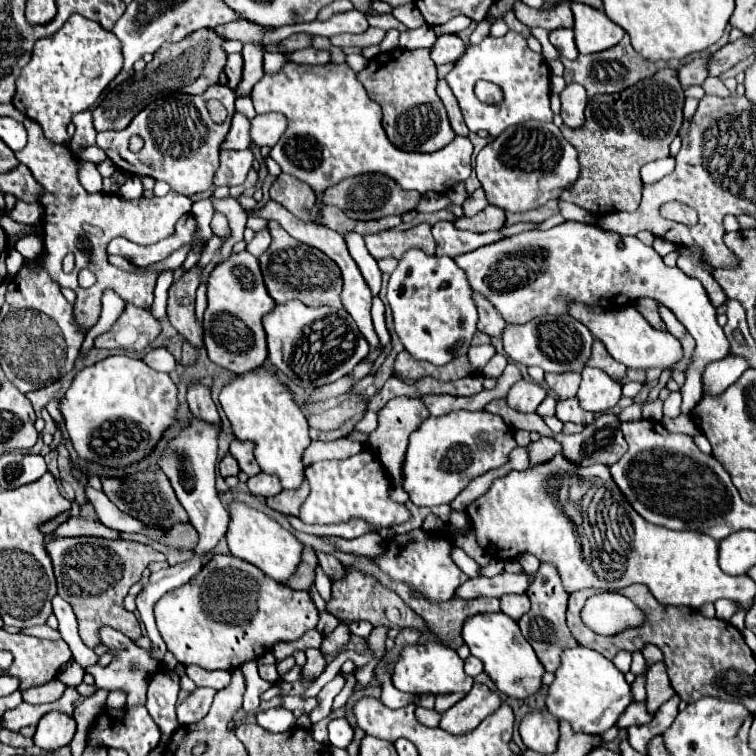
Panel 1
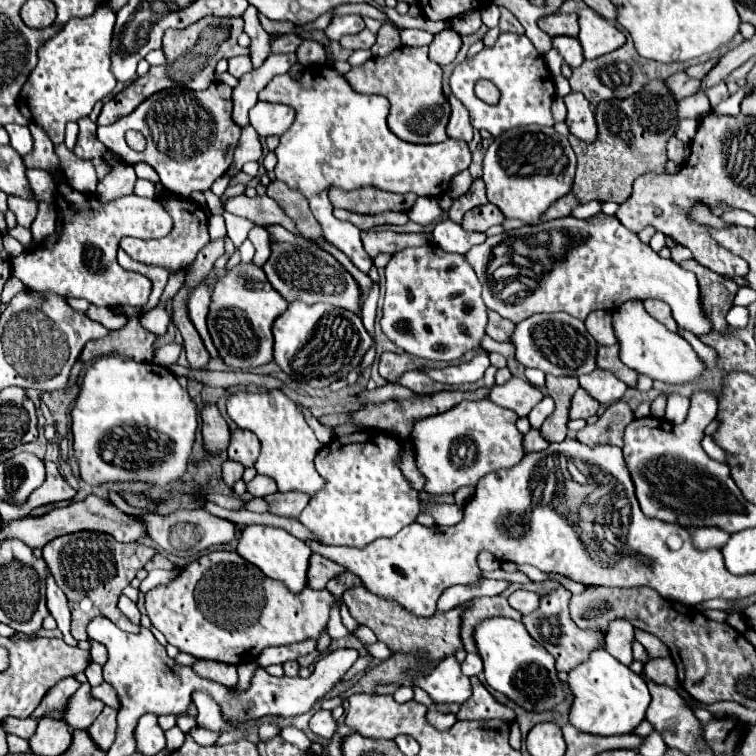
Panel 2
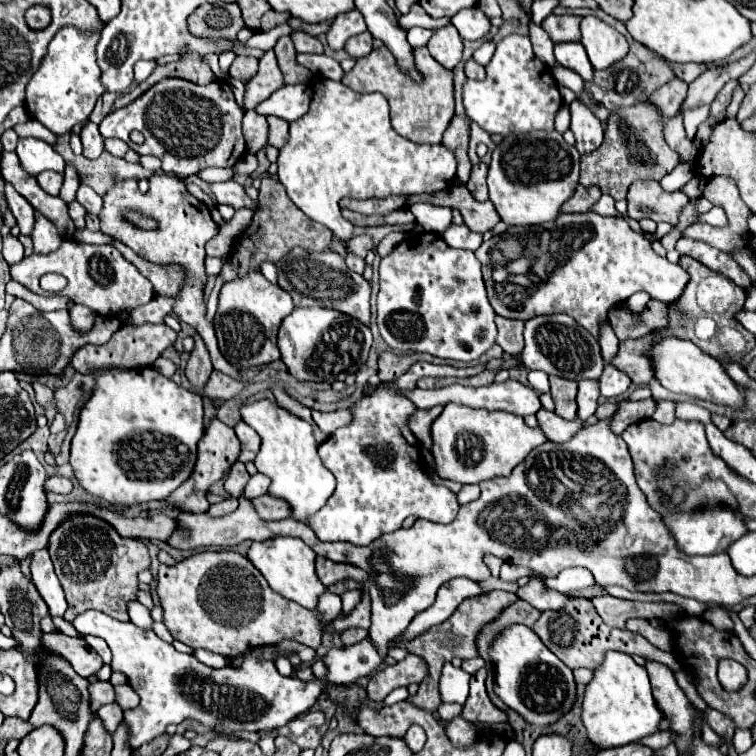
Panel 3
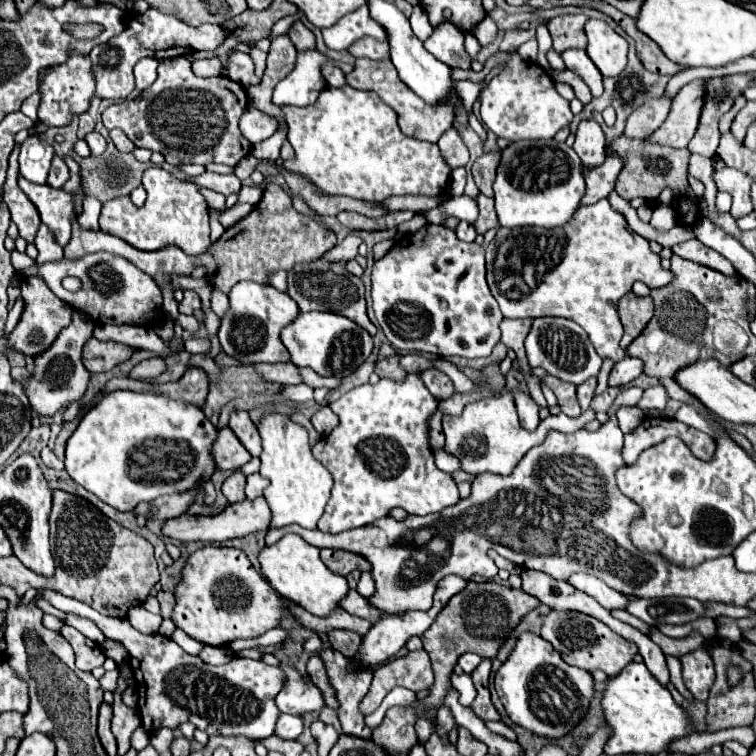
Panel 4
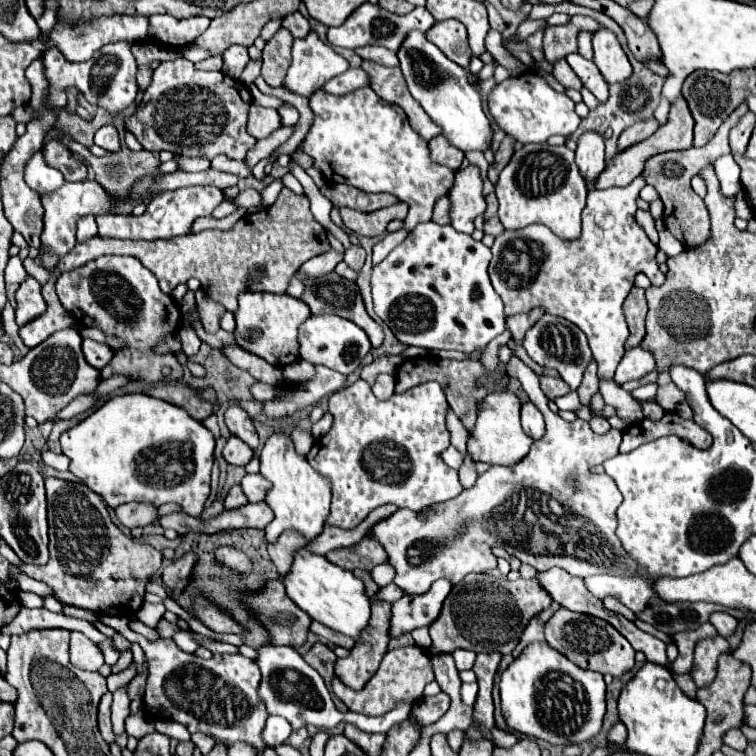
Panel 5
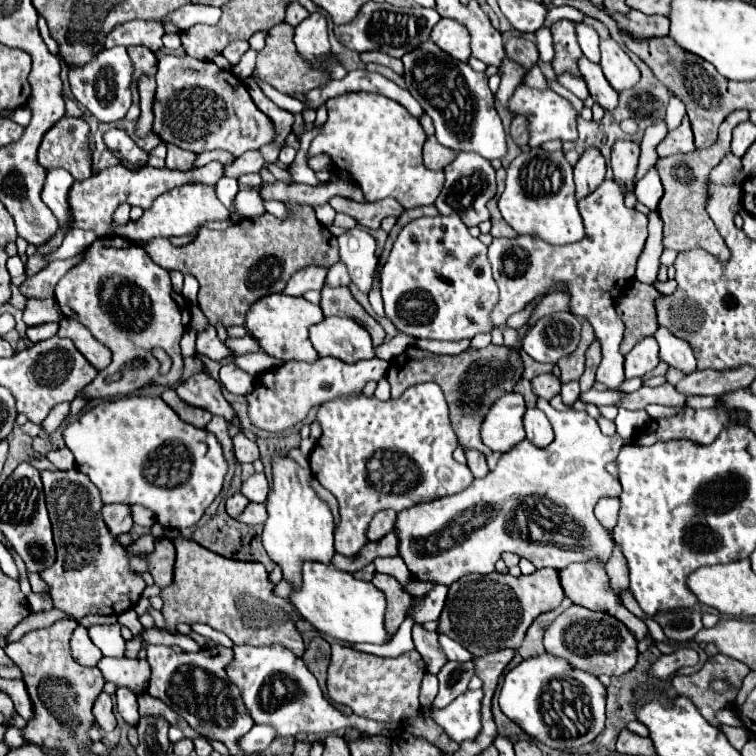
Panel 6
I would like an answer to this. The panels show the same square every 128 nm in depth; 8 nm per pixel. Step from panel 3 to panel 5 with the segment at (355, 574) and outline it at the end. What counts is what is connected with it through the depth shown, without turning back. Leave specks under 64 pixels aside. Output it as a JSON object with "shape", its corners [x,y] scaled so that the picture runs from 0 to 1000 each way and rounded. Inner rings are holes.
{"shape":[[[481,712],[479,717],[463,722],[463,725],[450,725],[450,728],[439,728],[431,733],[431,738],[455,751],[455,754],[468,754],[468,751],[479,751],[479,754],[492,754],[497,746],[511,743],[511,728],[500,714],[489,714]]]}

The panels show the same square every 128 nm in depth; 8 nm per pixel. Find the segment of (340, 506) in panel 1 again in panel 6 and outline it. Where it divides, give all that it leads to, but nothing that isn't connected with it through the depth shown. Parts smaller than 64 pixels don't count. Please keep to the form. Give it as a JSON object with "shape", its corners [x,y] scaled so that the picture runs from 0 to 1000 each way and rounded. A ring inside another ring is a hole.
{"shape":[[[574,505],[542,511],[529,526],[511,532],[495,524],[484,526],[479,521],[463,526],[444,526],[421,540],[418,558],[426,566],[426,577],[421,579],[407,608],[415,632],[431,648],[437,648],[450,667],[450,693],[442,704],[442,722],[444,730],[450,730],[452,735],[468,735],[471,730],[476,730],[476,725],[481,725],[489,717],[484,704],[497,677],[513,672],[532,677],[550,667],[603,653],[619,646],[627,635],[622,619],[606,614],[598,606],[598,598],[603,595],[606,585],[603,574],[595,566],[587,521],[582,511]]]}

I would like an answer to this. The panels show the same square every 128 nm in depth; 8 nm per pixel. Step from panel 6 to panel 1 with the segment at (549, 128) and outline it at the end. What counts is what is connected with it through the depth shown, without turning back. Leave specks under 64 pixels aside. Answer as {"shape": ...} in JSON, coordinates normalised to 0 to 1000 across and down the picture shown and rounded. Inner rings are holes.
{"shape":[[[672,42],[664,50],[640,50],[630,61],[619,61],[616,71],[601,85],[601,90],[590,98],[590,108],[598,116],[616,167],[624,175],[643,172],[648,180],[661,180],[669,169],[680,164],[693,164],[698,159],[714,159],[714,161],[730,161],[730,146],[728,146],[728,90],[717,71],[704,69],[696,58],[696,50],[690,50],[683,42]],[[630,106],[646,106],[664,116],[667,132],[664,138],[638,138],[627,127],[627,111]]]}

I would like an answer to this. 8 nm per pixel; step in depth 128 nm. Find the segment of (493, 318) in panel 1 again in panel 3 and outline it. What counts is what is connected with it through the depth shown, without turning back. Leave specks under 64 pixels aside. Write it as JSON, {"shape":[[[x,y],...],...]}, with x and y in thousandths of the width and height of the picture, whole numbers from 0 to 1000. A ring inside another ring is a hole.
{"shape":[[[656,418],[656,431],[659,431],[656,455],[661,455],[667,460],[667,466],[672,466],[677,471],[688,471],[688,466],[693,460],[693,447],[690,447],[693,426]]]}

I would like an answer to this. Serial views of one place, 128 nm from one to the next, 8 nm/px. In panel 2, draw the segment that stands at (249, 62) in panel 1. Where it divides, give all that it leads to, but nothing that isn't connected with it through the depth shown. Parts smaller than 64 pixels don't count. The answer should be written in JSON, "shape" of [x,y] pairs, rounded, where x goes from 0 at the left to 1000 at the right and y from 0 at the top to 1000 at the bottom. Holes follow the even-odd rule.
{"shape":[[[328,8],[325,16],[320,19],[323,24],[323,42],[333,50],[331,56],[331,74],[333,74],[333,85],[336,90],[341,90],[352,74],[357,71],[357,56],[354,56],[354,42],[344,34],[344,26],[341,26],[341,13],[336,8]]]}

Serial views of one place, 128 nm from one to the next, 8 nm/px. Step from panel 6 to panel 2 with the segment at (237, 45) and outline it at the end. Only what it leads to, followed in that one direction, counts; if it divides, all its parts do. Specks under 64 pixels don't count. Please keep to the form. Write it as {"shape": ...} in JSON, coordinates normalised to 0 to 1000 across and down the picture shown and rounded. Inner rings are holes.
{"shape":[[[312,74],[312,77],[304,77],[302,82],[304,82],[302,95],[304,95],[310,103],[317,103],[320,98],[325,98],[325,95],[333,93],[333,79],[331,79],[331,74]]]}

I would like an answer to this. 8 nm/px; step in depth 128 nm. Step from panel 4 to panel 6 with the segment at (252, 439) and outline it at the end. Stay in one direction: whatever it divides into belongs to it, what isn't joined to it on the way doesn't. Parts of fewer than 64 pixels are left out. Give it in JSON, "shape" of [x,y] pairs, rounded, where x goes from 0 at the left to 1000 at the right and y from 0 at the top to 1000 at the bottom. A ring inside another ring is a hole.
{"shape":[[[272,489],[265,492],[265,495],[251,497],[251,500],[243,503],[243,505],[238,505],[235,513],[233,513],[233,519],[235,519],[235,524],[238,524],[246,534],[270,540],[270,542],[275,542],[278,548],[296,550],[299,556],[307,556],[307,550],[310,550],[307,537],[304,537],[304,534],[296,529],[296,524],[294,524],[294,511],[291,511],[291,505],[283,503]]]}

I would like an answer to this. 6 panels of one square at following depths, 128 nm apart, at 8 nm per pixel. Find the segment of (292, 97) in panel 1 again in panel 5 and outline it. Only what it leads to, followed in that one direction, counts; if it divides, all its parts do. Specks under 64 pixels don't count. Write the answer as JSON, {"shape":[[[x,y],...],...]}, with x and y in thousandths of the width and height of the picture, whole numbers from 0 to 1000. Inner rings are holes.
{"shape":[[[489,114],[474,116],[466,124],[439,127],[426,119],[410,127],[410,140],[418,151],[415,164],[402,185],[402,201],[418,212],[421,225],[439,235],[434,241],[455,241],[481,254],[513,254],[542,272],[537,286],[537,302],[516,307],[492,331],[493,351],[500,351],[553,296],[571,288],[574,267],[593,257],[598,249],[601,228],[582,220],[566,206],[566,188],[556,183],[540,161],[540,153],[529,140],[505,132]],[[442,233],[452,233],[452,238]]]}

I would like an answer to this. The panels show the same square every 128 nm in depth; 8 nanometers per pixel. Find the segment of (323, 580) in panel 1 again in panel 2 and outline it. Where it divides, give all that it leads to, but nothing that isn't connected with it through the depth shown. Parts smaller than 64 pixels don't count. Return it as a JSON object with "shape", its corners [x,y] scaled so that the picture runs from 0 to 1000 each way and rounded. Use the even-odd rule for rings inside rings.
{"shape":[[[439,810],[439,815],[437,815],[437,823],[434,823],[434,839],[437,839],[437,844],[452,844],[455,839],[460,839],[460,833],[455,831],[455,825],[450,823],[450,815],[447,815],[447,810]],[[499,848],[489,854],[483,854],[483,857],[488,865],[492,865],[492,868],[500,873],[507,874],[517,868],[516,858],[511,854],[511,852],[503,848]]]}

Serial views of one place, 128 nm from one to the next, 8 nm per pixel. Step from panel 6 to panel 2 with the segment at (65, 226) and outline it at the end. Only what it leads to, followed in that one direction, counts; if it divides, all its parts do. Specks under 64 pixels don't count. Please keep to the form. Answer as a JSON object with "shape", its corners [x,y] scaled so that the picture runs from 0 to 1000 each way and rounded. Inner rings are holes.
{"shape":[[[8,164],[5,167],[13,177],[13,193],[26,204],[26,206],[37,206],[45,196],[45,183],[37,172],[37,167],[21,167],[21,164]]]}

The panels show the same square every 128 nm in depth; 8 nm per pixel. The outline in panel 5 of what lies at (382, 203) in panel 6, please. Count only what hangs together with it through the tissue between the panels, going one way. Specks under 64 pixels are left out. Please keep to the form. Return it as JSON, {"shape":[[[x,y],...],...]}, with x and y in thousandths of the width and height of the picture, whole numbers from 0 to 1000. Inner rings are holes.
{"shape":[[[524,267],[513,275],[503,275],[495,280],[474,280],[466,275],[450,275],[450,286],[460,304],[479,310],[479,312],[503,312],[511,307],[511,299],[516,291],[526,288],[534,291],[540,280],[540,272],[534,267]]]}

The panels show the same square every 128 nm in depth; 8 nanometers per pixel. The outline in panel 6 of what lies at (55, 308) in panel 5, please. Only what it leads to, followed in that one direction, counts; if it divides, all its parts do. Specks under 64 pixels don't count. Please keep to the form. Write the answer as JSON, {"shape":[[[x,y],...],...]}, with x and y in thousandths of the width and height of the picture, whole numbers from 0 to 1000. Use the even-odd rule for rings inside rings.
{"shape":[[[63,426],[63,429],[50,429],[50,431],[37,434],[34,444],[37,444],[42,452],[56,452],[56,450],[61,450],[61,447],[69,447],[74,439],[77,439],[77,426]]]}

